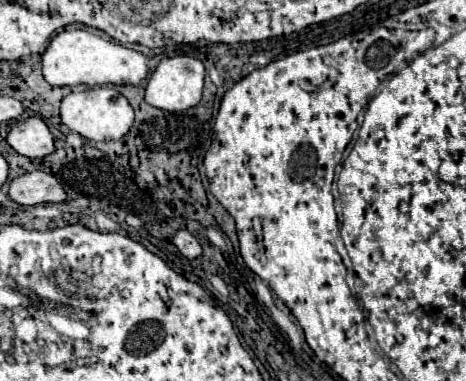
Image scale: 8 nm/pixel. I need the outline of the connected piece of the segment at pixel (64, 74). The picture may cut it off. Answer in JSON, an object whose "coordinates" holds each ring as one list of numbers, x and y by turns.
{"coordinates":[[63,30,51,40,43,54,43,76,53,86,139,84,149,76,149,66,143,52,103,40,101,36,87,30]]}

